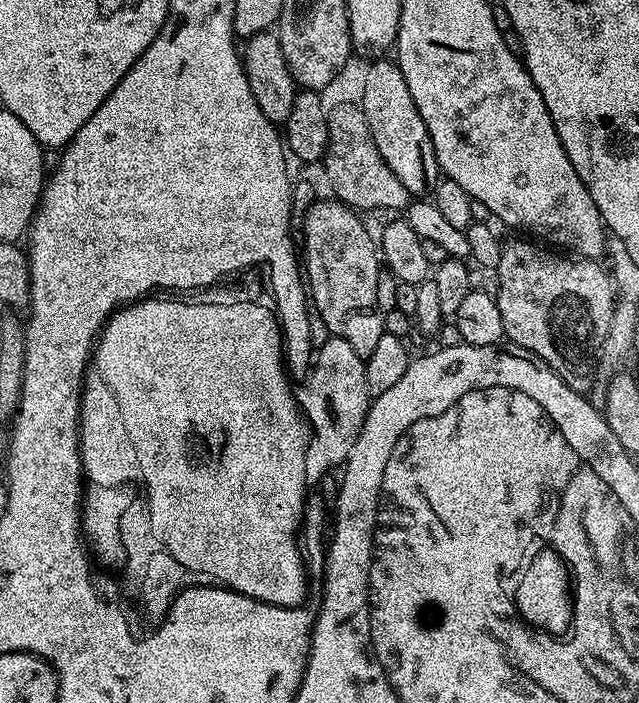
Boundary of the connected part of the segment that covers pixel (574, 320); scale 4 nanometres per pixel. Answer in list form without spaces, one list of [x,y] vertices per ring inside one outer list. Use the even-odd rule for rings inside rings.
[[[512,240],[500,249],[500,261],[494,269],[494,276],[500,289],[494,292],[498,314],[502,314],[504,335],[517,348],[525,348],[542,362],[546,362],[578,394],[591,393],[596,380],[596,355],[601,355],[604,339],[610,330],[612,314],[612,277],[609,269],[595,259],[573,258],[571,255],[555,256],[543,252],[524,240]]]

